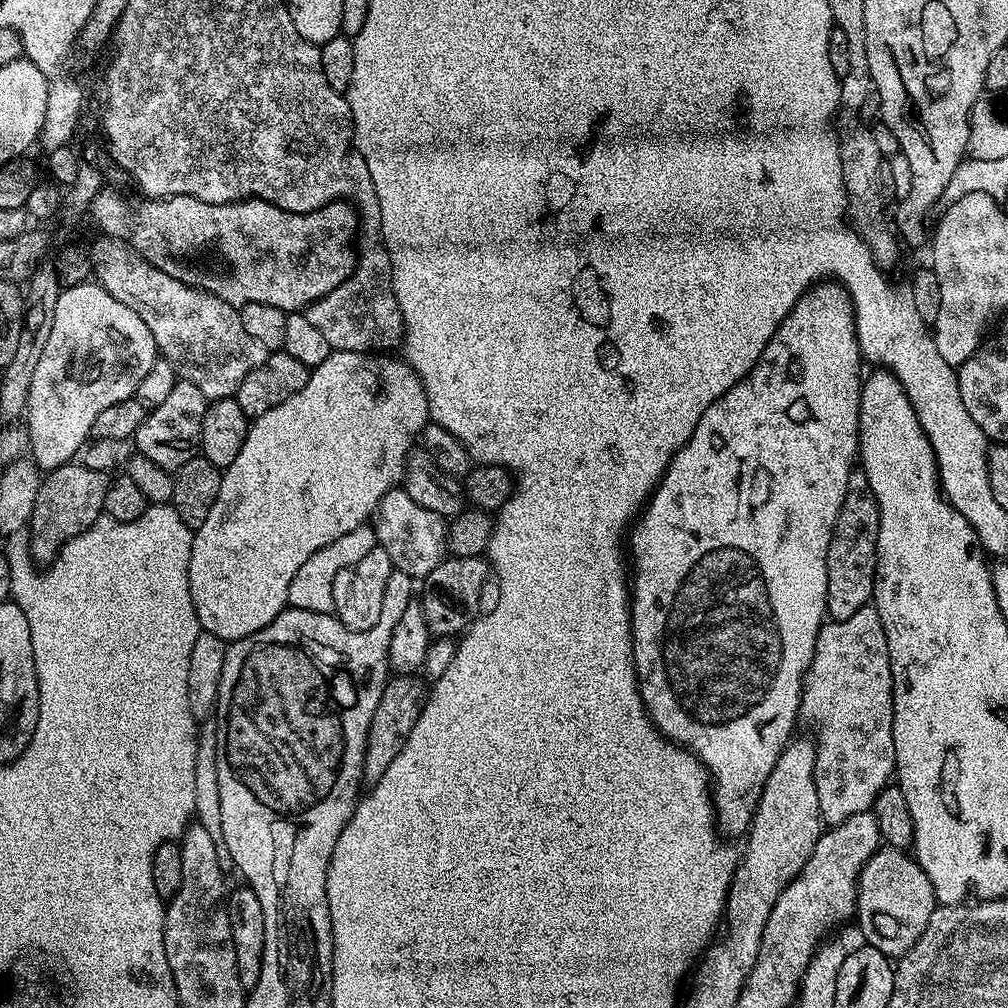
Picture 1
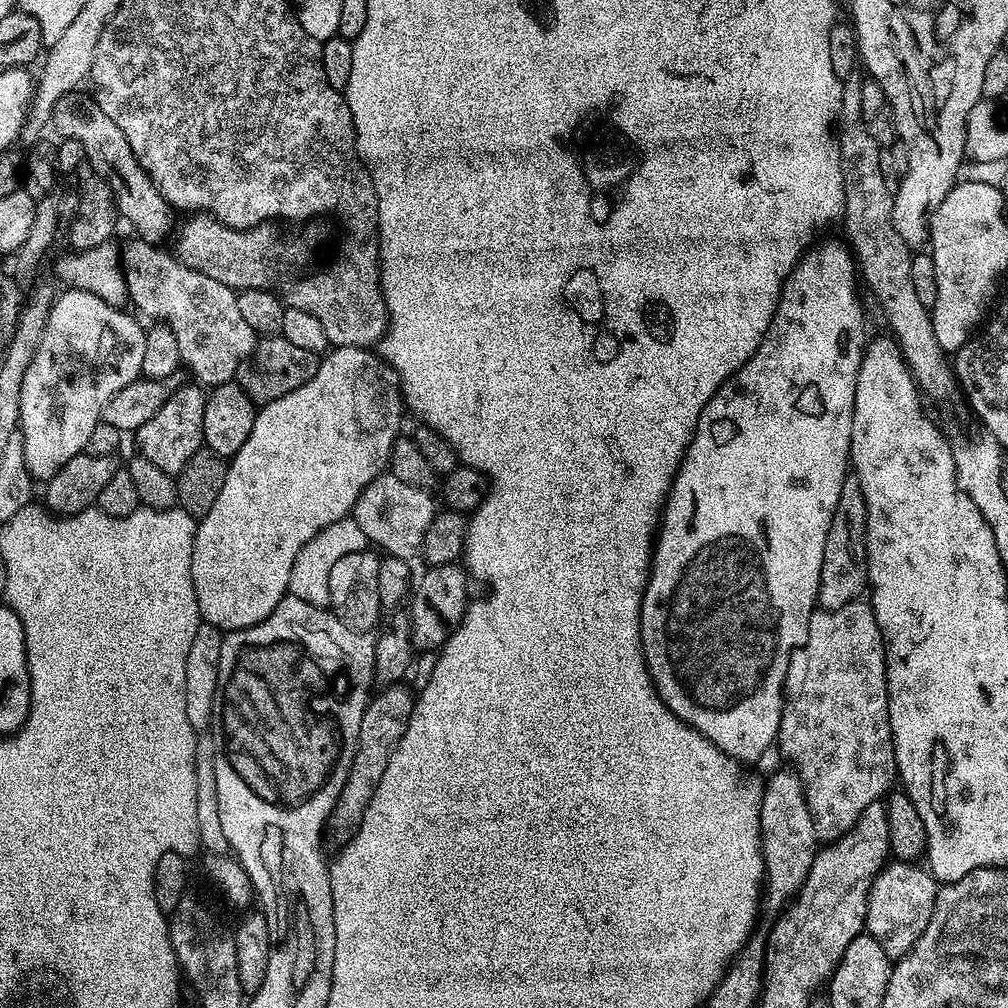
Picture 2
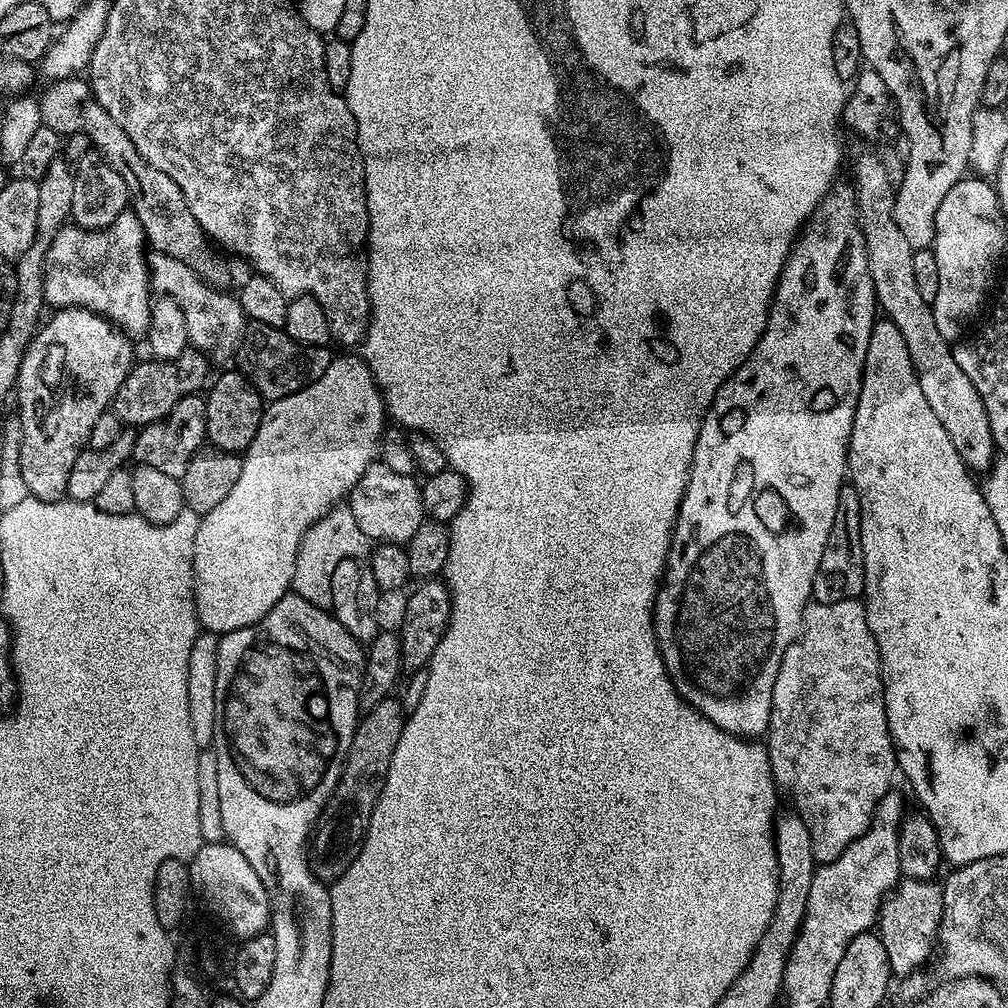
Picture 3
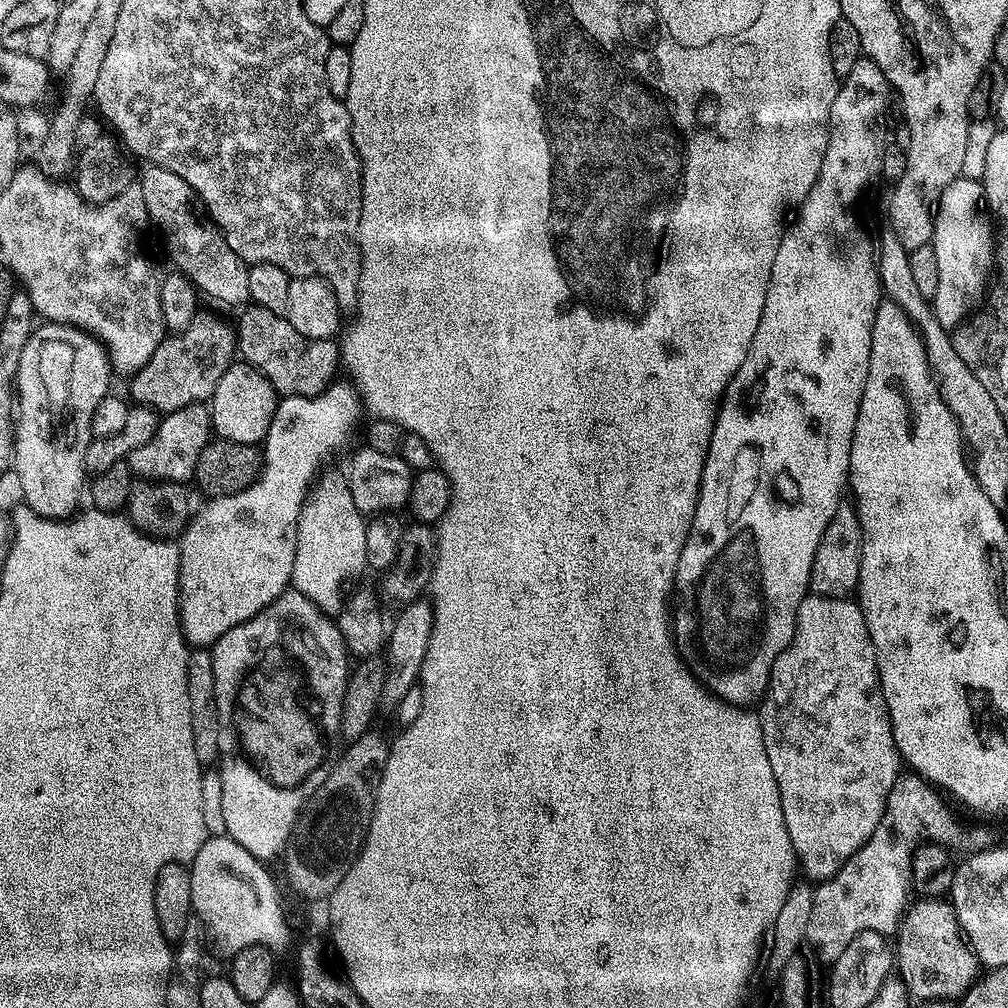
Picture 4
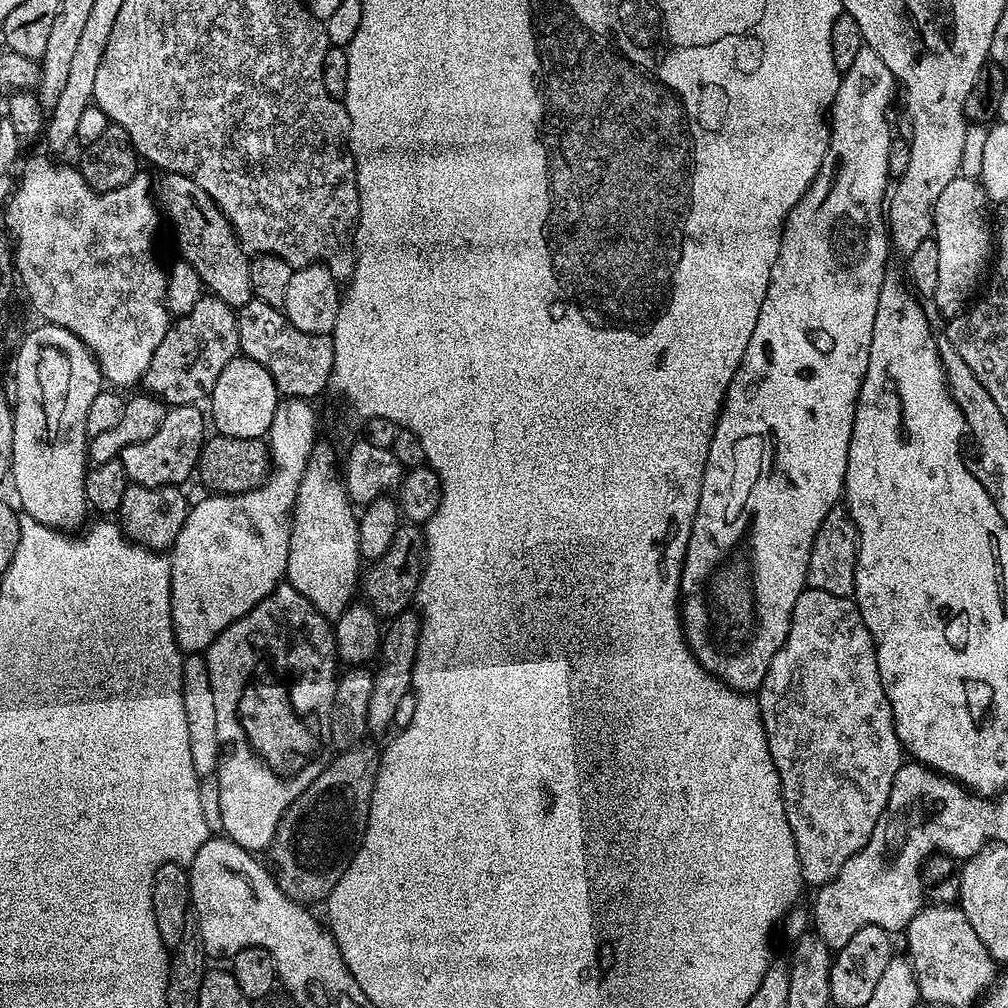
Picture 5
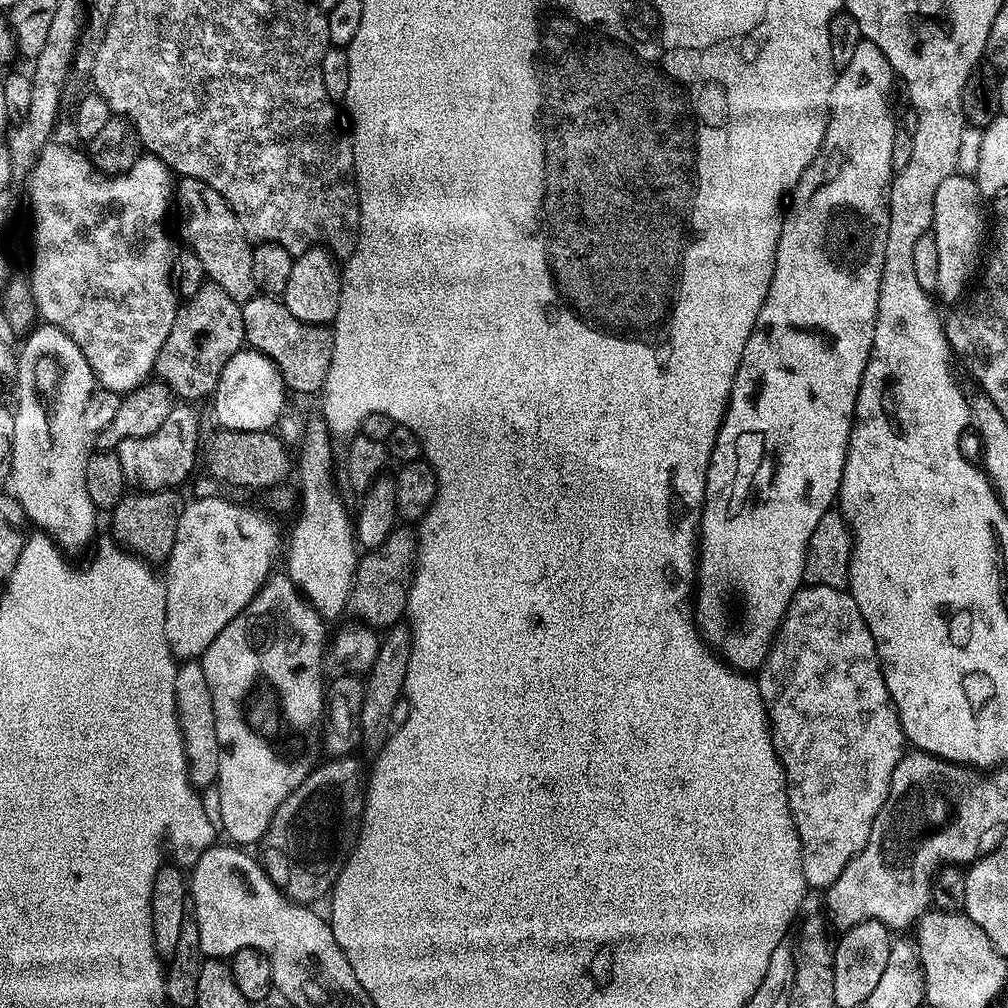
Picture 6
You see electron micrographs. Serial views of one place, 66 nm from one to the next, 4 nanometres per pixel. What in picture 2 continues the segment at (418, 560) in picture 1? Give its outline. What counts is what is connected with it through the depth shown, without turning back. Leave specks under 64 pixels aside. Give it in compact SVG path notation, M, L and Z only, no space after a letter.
M381 474L368 483L366 490L362 490L350 516L356 521L360 536L372 544L377 544L372 546L381 553L389 552L396 560L419 557L438 511L437 501L432 501L428 494L423 488L406 486L406 482L394 478L391 474Z

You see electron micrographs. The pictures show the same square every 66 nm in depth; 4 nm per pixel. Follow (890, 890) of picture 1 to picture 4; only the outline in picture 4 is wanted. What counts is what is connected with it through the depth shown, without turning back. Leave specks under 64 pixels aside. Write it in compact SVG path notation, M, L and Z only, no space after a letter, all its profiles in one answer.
M920 898L920 901L909 903L905 913L900 917L894 933L894 968L899 979L904 981L905 988L917 1001L939 1000L963 995L977 979L978 961L968 947L963 935L958 931L956 912L951 903L944 898Z

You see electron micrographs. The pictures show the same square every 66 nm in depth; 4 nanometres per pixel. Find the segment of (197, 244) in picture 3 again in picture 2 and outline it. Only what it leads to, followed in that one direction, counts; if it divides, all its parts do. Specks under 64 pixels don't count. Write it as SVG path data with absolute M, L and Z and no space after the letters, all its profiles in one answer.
M77 90L58 98L52 111L51 127L57 128L63 139L80 143L87 167L93 168L112 186L119 215L123 219L125 216L132 223L132 228L136 231L133 233L148 244L163 245L168 231L170 231L169 236L173 231L174 209L172 205L152 183L150 174L146 174L144 167L134 158L122 130L118 130L118 126L114 126L114 122L106 114L102 114L102 110L96 104L95 95L85 92Z

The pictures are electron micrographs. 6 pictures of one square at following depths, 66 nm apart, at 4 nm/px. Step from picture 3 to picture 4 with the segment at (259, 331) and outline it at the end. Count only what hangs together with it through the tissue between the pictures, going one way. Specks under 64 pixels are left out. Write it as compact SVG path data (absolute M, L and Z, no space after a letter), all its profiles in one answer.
M248 306L243 309L240 316L240 325L235 325L236 347L243 363L249 364L252 368L257 368L262 375L270 382L270 386L281 397L285 396L316 396L323 392L333 381L336 367L339 369L342 364L342 348L335 339L315 340L306 338L290 326L290 322L278 314L274 314L265 308Z

